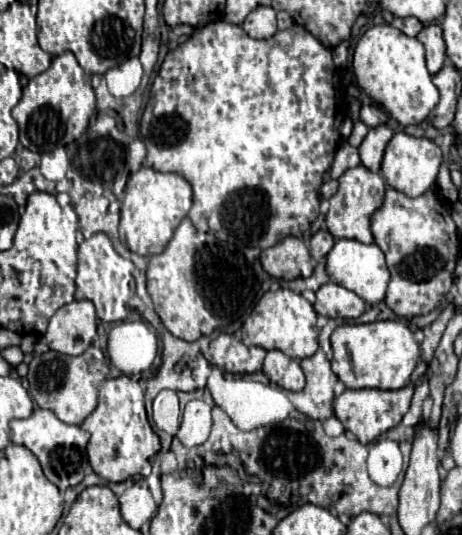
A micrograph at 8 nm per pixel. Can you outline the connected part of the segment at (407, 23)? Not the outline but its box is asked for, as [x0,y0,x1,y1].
[392,17,424,37]

